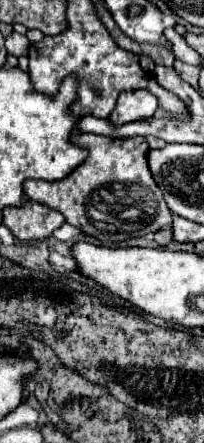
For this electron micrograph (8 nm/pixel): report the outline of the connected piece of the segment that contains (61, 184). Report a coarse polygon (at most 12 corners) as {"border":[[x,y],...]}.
{"border":[[146,138],[72,140],[90,156],[30,200],[106,244],[172,224]]}

